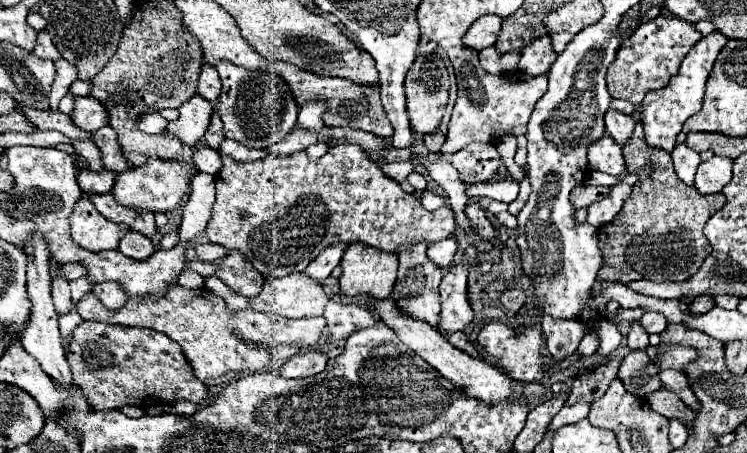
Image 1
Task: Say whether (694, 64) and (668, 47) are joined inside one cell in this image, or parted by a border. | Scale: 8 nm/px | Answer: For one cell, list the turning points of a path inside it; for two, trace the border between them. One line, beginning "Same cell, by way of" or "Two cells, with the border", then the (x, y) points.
Two cells, with the border (637, 113), (640, 111), (640, 106), (643, 104), (648, 92), (660, 91), (668, 87), (671, 79), (678, 75), (686, 54), (703, 37)

